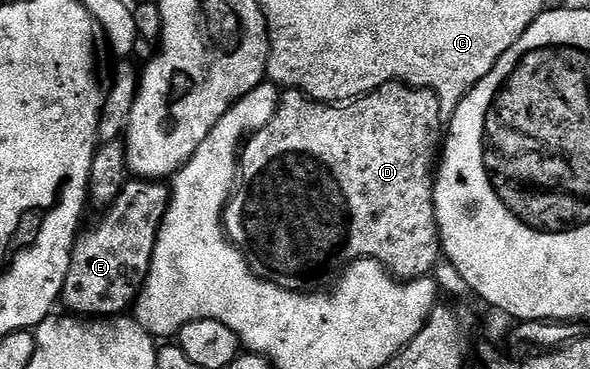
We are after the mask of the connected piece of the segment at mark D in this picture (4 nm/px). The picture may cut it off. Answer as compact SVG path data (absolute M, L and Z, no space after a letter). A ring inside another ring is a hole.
M394 82L385 84L382 88L376 88L366 96L359 96L356 100L342 103L340 106L311 100L304 92L282 91L275 118L271 118L271 122L267 122L263 130L252 133L244 141L239 157L239 179L229 203L225 205L225 234L236 248L247 249L245 261L249 263L256 276L292 292L320 293L334 283L342 266L351 265L357 260L378 260L402 282L428 277L443 256L437 230L437 211L433 201L435 169L438 167L439 153L442 148L441 103L430 88L411 88L407 84Z

